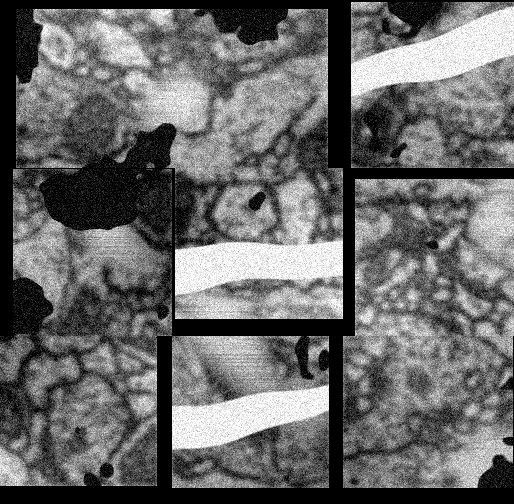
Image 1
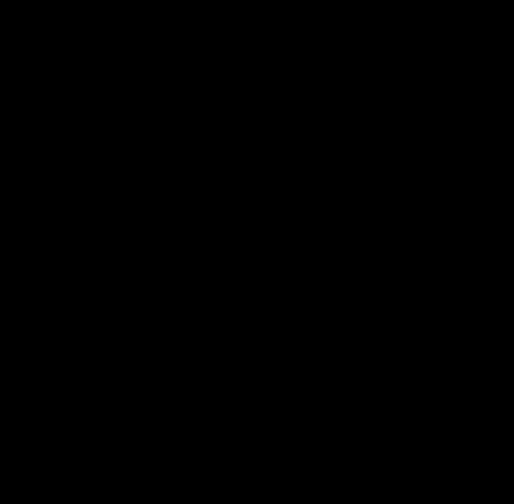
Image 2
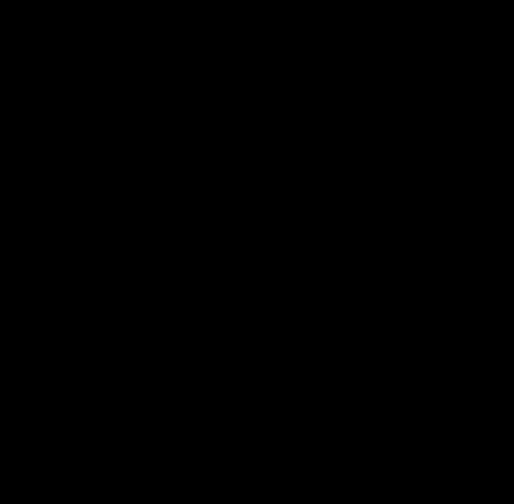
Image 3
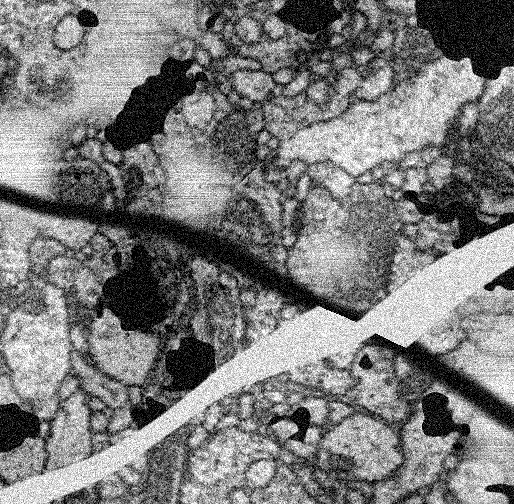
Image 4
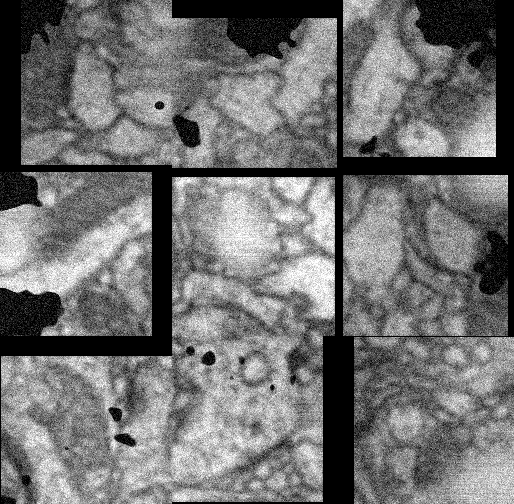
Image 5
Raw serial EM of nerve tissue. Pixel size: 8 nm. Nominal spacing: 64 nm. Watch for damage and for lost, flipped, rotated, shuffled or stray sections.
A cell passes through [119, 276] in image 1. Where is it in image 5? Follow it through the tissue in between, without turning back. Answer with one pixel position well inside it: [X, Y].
[453, 240]

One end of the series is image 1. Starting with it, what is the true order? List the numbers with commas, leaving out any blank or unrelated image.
1, 4, 5

